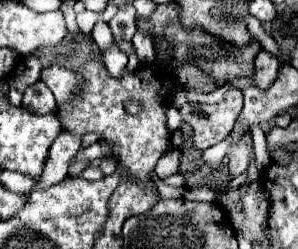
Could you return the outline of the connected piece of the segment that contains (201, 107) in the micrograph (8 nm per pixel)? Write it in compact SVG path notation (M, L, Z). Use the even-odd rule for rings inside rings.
M229 90L225 100L219 104L199 104L199 102L183 104L181 116L193 128L195 148L205 150L227 138L241 110L243 110L241 92Z

